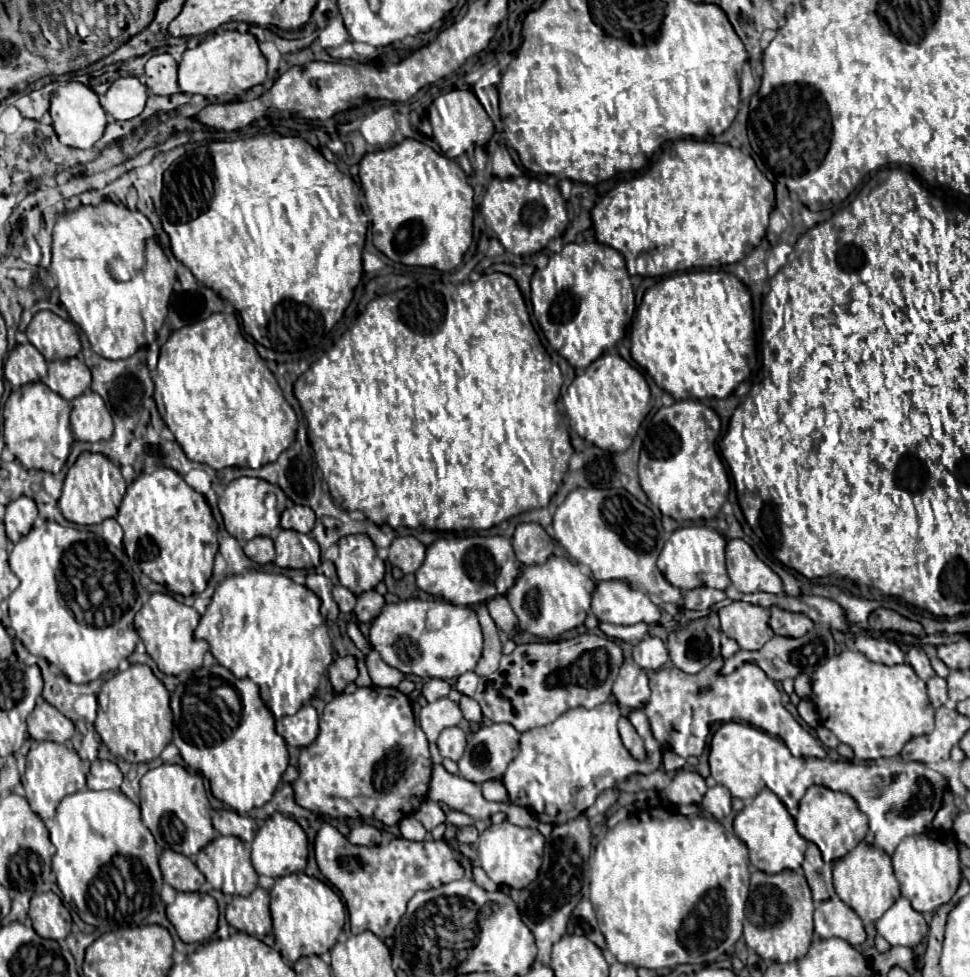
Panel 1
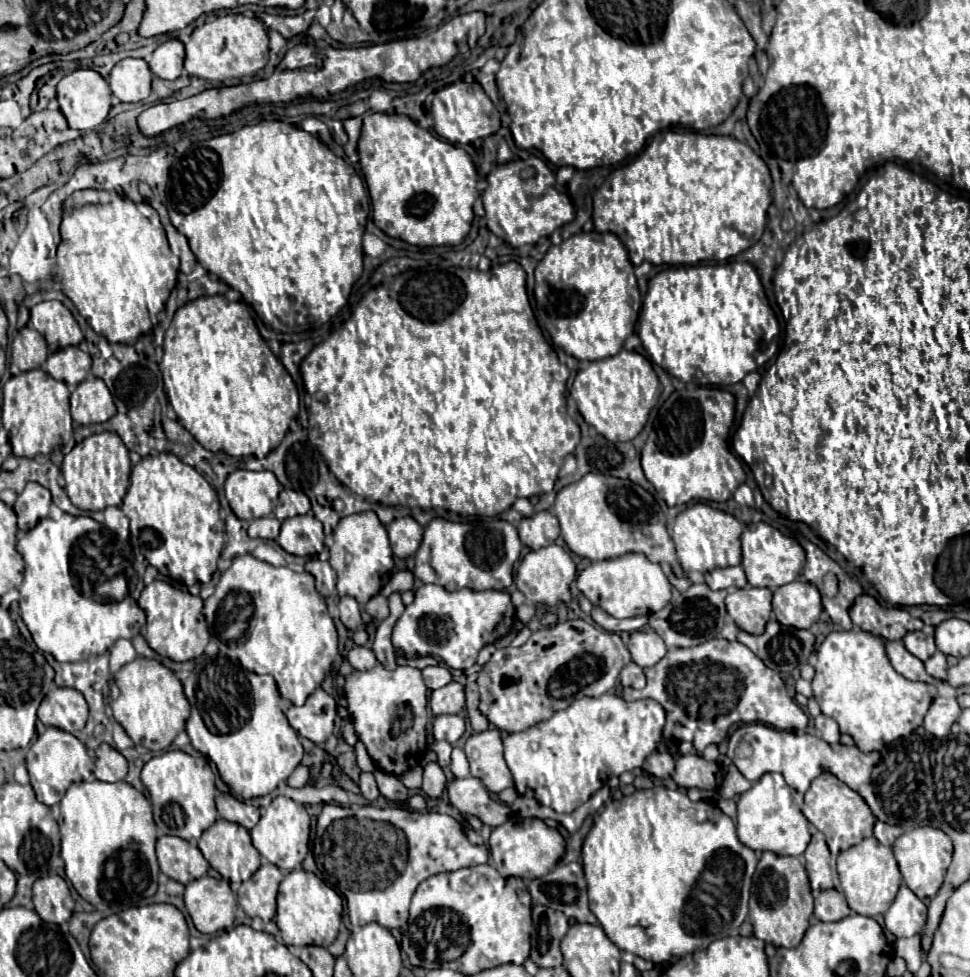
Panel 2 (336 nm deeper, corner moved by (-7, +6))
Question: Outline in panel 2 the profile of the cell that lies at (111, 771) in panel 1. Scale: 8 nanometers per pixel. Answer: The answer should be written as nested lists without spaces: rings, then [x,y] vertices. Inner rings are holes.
[[[100,744],[100,748],[96,750],[94,776],[102,782],[120,782],[126,778],[126,774],[128,774],[126,758],[110,744]]]

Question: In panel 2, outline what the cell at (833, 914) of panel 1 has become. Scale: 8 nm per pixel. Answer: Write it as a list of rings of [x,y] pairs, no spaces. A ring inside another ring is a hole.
[[[824,890],[814,900],[814,916],[822,922],[838,922],[840,918],[846,918],[852,910],[848,908],[848,902],[842,892],[838,890]]]

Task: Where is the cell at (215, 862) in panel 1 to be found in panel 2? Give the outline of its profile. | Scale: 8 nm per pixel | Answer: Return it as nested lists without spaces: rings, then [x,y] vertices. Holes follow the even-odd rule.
[[[222,818],[202,834],[198,848],[222,878],[238,872],[240,880],[248,880],[260,868],[260,854],[252,846],[248,830]]]

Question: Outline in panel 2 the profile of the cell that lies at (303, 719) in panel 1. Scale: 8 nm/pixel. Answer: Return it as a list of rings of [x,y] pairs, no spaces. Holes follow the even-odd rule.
[[[322,688],[314,690],[304,706],[290,706],[286,712],[290,726],[314,744],[324,742],[334,730],[336,700]]]

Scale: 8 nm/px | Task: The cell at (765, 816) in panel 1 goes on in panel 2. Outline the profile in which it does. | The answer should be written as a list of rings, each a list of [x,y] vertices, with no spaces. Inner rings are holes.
[[[764,774],[738,800],[738,838],[752,850],[774,852],[778,856],[800,856],[810,842],[808,820],[792,800],[790,786],[782,774]]]

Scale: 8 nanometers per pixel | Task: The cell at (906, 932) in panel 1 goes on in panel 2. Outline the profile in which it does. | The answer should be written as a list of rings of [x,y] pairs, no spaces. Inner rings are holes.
[[[902,884],[896,900],[884,914],[884,920],[886,930],[896,938],[916,936],[926,922],[926,904],[908,886]]]

